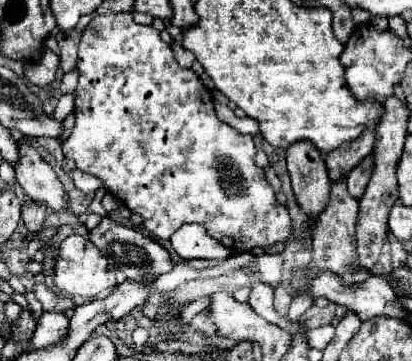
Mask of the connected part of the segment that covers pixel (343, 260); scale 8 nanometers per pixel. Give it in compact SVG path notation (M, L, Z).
M345 178L335 182L331 186L331 198L329 206L315 218L313 224L313 260L311 260L311 272L313 272L313 262L317 262L317 270L329 270L337 272L349 286L355 286L359 282L365 282L371 274L369 270L353 270L351 272L351 262L355 262L355 218L357 218L359 202L347 194Z

